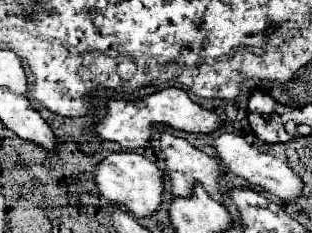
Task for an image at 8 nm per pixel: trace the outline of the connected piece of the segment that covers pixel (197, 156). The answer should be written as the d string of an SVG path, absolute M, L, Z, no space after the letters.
M163 132L161 134L159 144L161 144L161 154L163 154L163 160L165 160L165 166L169 168L169 182L171 182L173 192L177 196L191 196L195 184L201 184L211 198L215 198L219 202L225 200L223 194L221 194L221 188L219 188L219 180L221 180L221 174L223 174L223 166L215 158L207 156L205 152L193 148L187 140L177 138L177 136L169 134L169 132Z

